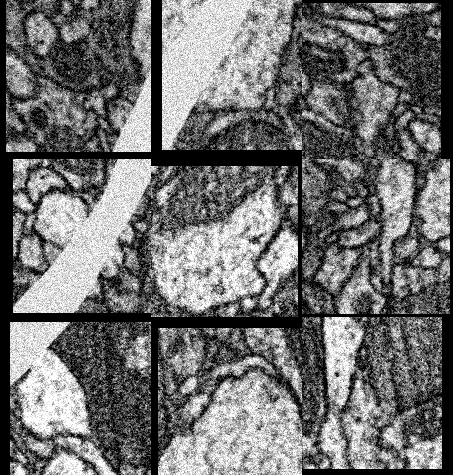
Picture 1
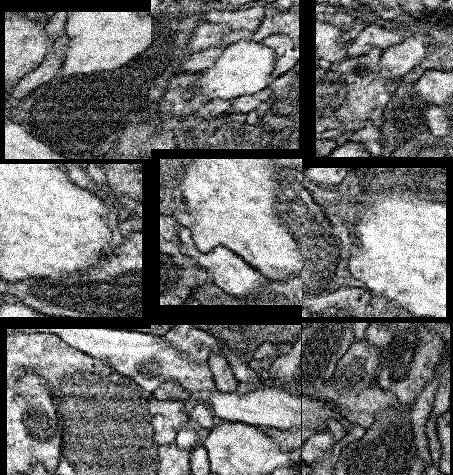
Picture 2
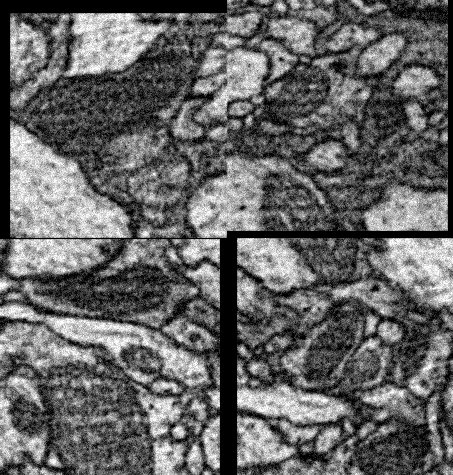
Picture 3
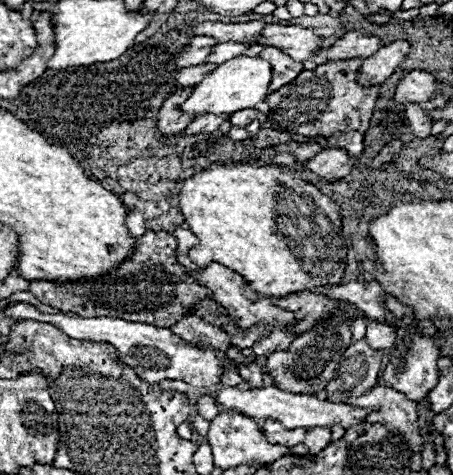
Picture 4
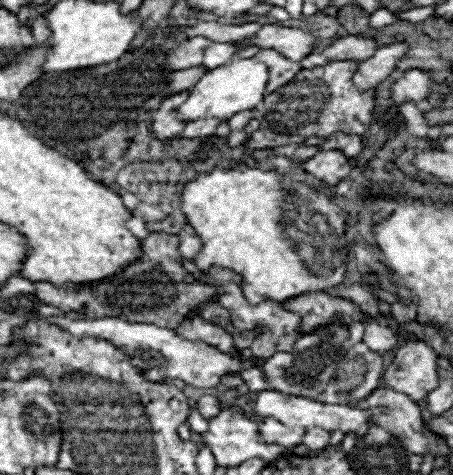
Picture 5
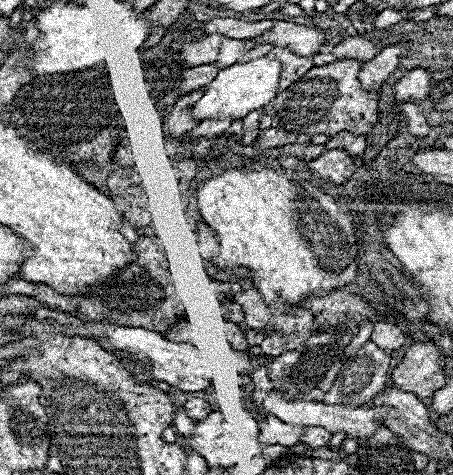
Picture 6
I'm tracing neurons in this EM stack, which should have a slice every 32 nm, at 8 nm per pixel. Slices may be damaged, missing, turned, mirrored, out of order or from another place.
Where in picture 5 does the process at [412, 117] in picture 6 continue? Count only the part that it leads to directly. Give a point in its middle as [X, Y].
[417, 125]

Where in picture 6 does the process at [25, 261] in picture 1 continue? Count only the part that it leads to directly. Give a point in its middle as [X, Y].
[205, 52]

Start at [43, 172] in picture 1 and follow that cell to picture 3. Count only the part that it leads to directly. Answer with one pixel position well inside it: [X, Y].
[283, 62]

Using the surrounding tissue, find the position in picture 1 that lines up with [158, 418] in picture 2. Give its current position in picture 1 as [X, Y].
[410, 287]

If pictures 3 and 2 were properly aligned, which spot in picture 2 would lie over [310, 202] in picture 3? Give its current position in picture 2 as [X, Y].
[309, 218]

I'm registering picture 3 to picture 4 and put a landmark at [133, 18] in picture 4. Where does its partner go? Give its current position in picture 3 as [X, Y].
[143, 30]

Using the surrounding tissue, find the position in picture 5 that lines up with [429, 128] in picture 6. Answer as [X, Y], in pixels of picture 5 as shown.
[427, 129]

